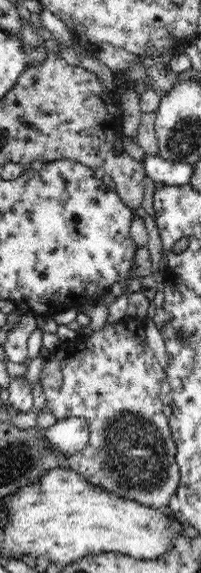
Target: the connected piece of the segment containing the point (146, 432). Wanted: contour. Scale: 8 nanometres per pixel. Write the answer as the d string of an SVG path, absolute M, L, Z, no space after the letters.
M120 321L106 324L90 337L79 337L68 344L62 344L47 356L39 380L46 397L46 410L57 421L81 416L89 426L87 447L68 458L68 468L79 472L88 484L96 488L144 506L163 509L177 493L180 469L176 461L176 443L169 430L168 419L162 413L165 402L161 398L161 384L166 376L165 370L146 342L145 328L142 327L136 328L132 324L132 328L129 328Z

